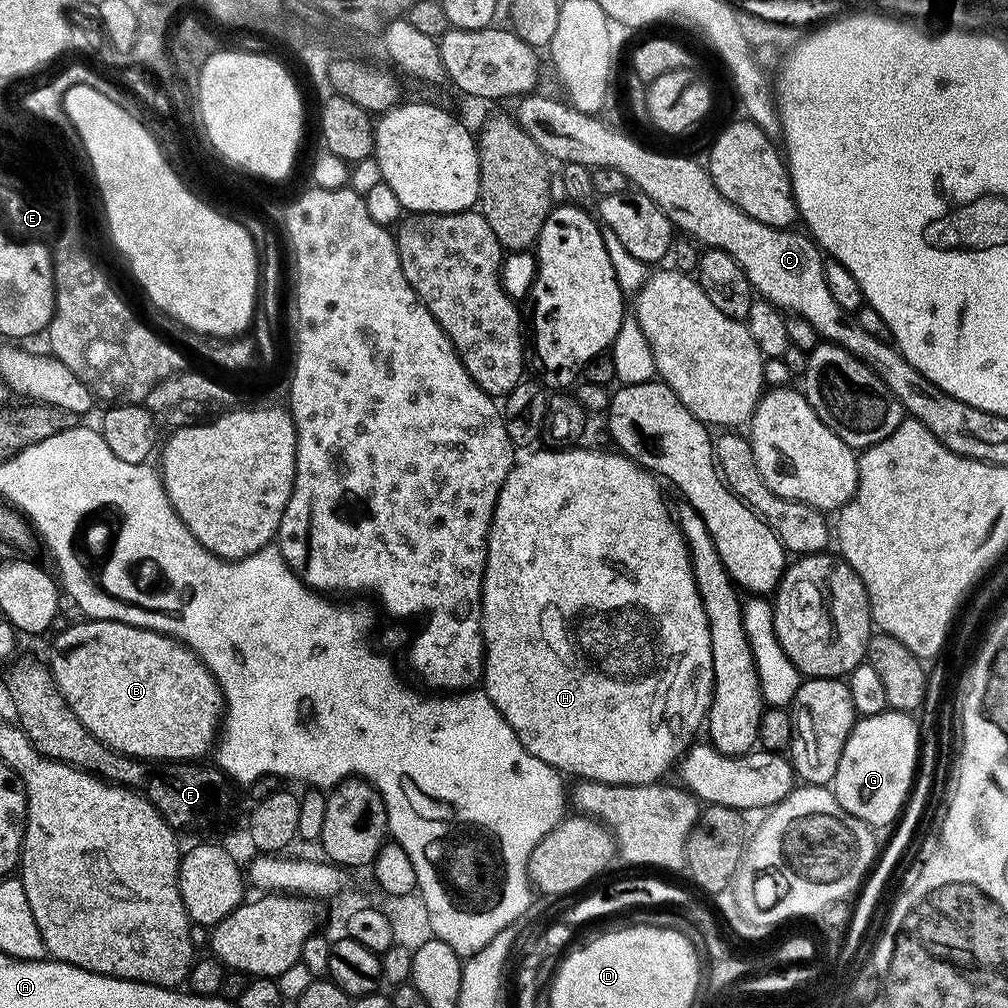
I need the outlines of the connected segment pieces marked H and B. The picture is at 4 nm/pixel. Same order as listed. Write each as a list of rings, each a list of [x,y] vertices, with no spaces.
[[[573,446],[559,450],[543,450],[528,456],[524,461],[517,463],[510,470],[510,474],[504,479],[502,490],[496,499],[492,525],[488,528],[488,553],[486,554],[486,570],[482,582],[482,634],[484,635],[484,675],[482,677],[482,691],[494,702],[498,711],[506,710],[508,714],[506,722],[510,730],[518,738],[518,742],[526,742],[530,746],[529,753],[534,758],[550,758],[550,765],[565,777],[576,776],[580,780],[593,780],[603,784],[654,784],[665,779],[668,771],[673,771],[674,765],[680,757],[688,751],[690,745],[697,739],[696,727],[705,723],[708,707],[712,701],[712,655],[710,654],[710,626],[706,622],[706,610],[702,606],[702,598],[696,589],[692,563],[688,557],[688,547],[680,534],[680,528],[676,525],[673,509],[668,508],[664,496],[660,493],[657,477],[653,473],[643,469],[639,464],[628,459],[619,451],[599,452],[596,448],[584,448],[585,446]]]
[[[85,618],[80,625],[57,632],[51,638],[53,640],[50,667],[58,690],[66,698],[70,710],[74,710],[74,714],[80,719],[82,726],[86,730],[90,730],[90,734],[94,734],[94,738],[101,740],[107,748],[121,752],[123,756],[132,756],[136,760],[145,762],[196,762],[201,759],[199,756],[204,756],[207,752],[209,755],[213,751],[224,719],[224,695],[218,682],[212,677],[210,669],[182,641],[149,628],[130,626],[126,622],[91,618]]]

